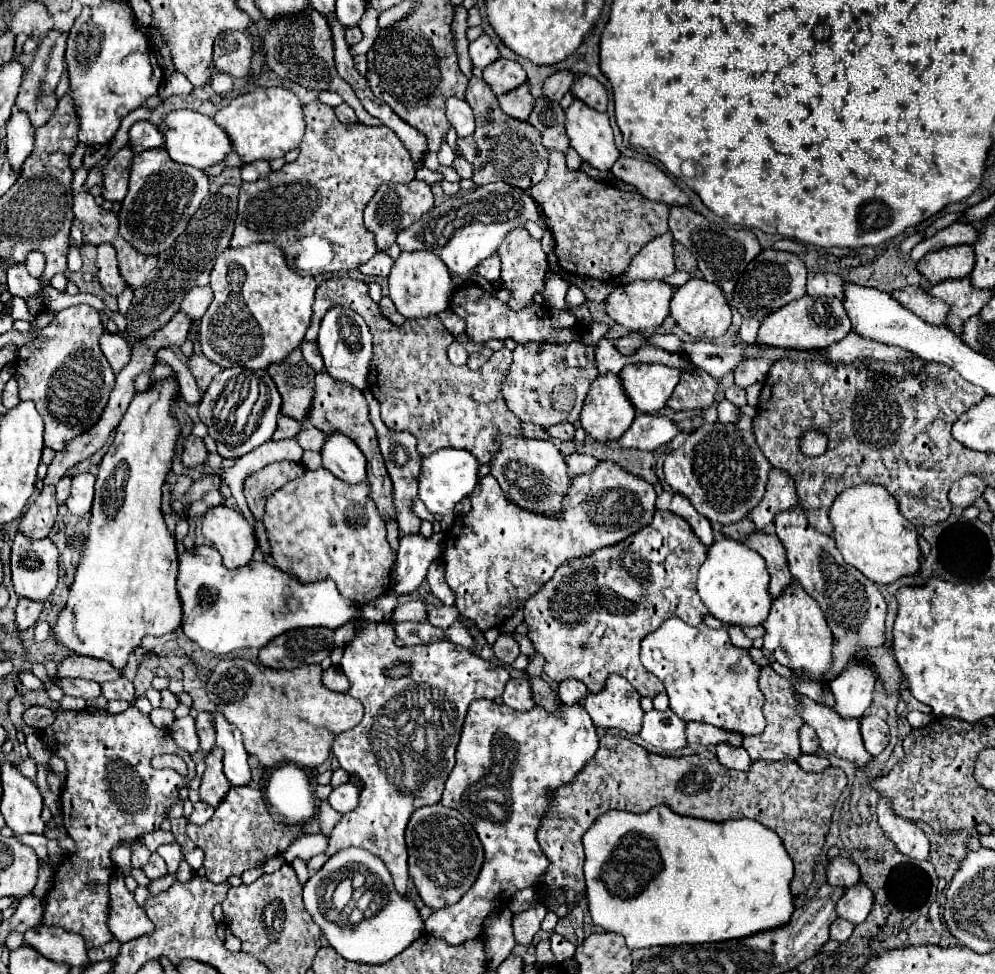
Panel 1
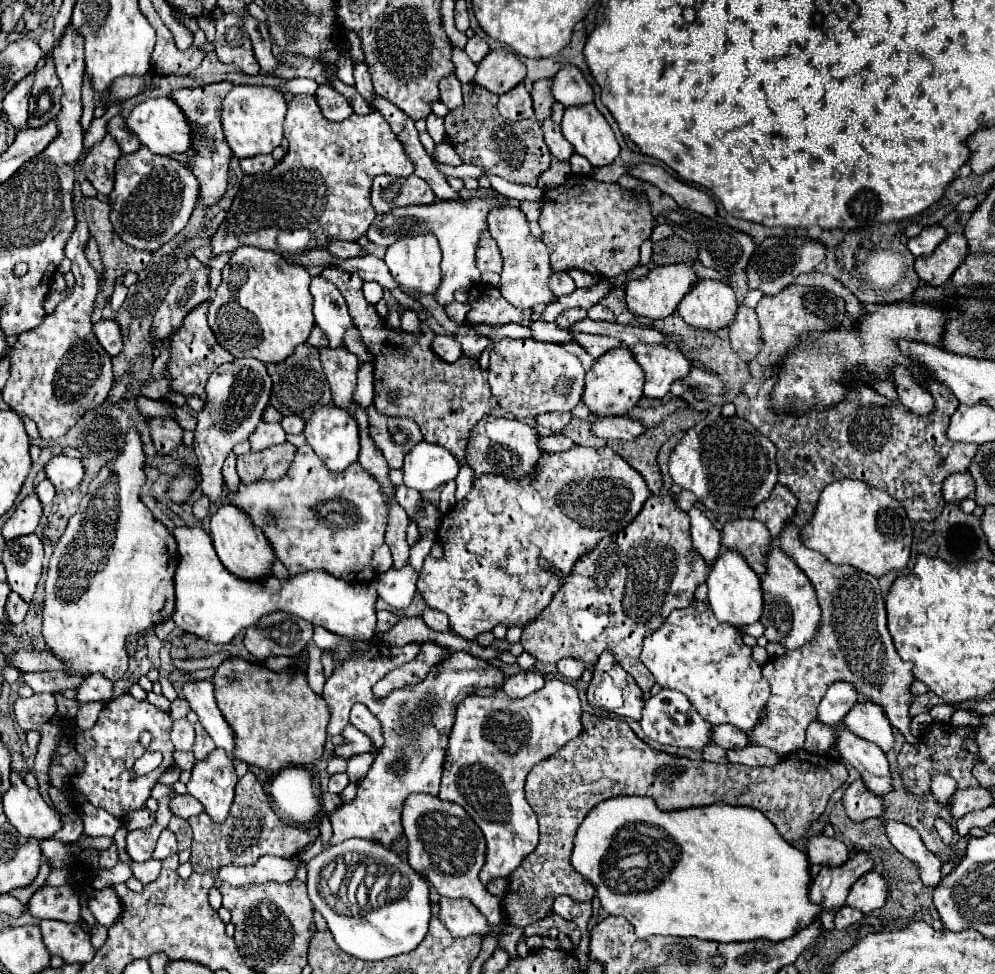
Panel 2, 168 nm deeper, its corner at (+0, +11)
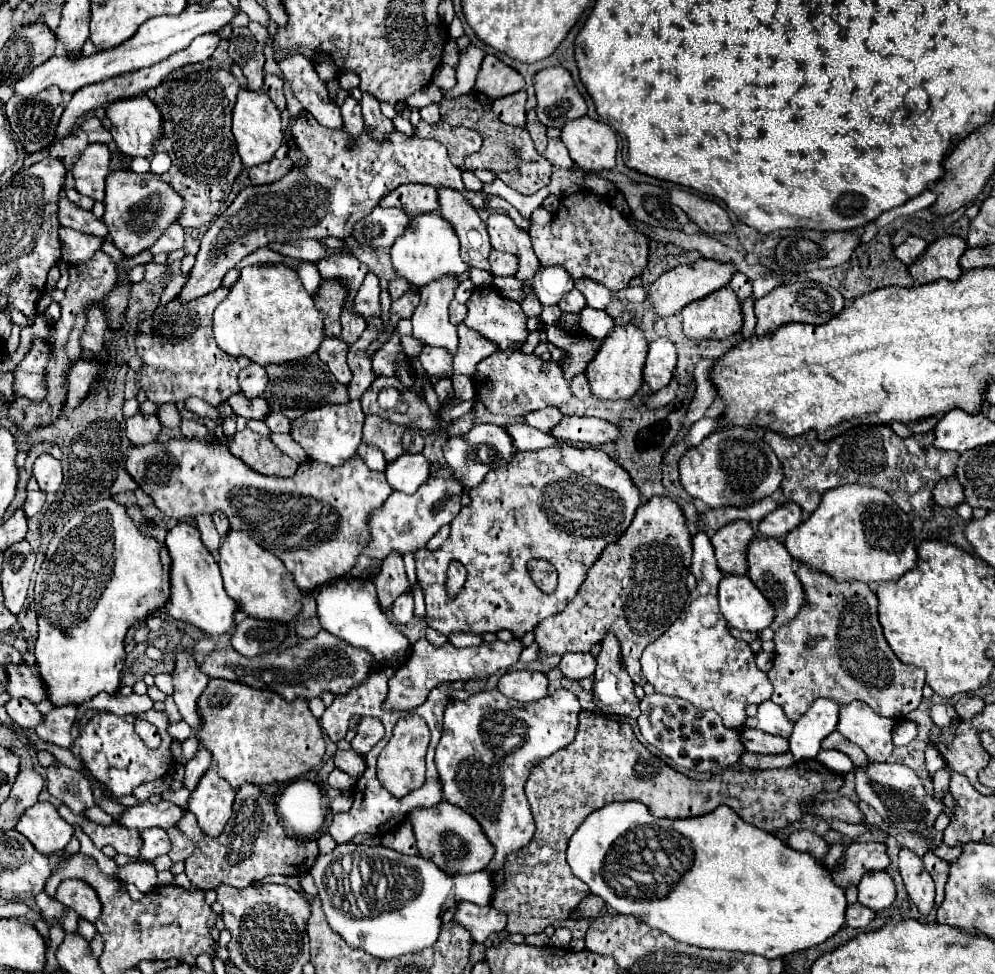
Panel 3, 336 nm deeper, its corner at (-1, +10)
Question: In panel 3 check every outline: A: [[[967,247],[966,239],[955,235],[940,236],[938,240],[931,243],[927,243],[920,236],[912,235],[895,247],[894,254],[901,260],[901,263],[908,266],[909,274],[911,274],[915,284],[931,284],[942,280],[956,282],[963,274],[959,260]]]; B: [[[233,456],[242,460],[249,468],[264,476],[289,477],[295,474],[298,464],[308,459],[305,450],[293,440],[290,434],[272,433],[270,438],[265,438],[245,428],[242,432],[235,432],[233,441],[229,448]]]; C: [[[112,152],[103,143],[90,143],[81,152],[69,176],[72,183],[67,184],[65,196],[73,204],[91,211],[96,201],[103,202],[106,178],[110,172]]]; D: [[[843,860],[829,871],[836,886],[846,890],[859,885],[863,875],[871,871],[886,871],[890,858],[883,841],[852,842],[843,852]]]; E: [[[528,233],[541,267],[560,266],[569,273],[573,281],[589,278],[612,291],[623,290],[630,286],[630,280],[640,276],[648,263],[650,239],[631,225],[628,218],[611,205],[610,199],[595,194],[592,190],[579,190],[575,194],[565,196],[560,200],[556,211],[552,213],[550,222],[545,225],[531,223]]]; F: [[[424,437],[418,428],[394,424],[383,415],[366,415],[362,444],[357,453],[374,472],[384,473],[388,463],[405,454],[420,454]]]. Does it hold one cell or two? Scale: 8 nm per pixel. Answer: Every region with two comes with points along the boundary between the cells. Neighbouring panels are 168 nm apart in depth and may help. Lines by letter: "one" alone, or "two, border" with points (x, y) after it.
A: two, border (929, 243), (924, 251), (908, 267)
B: two, border (269, 439), (283, 451), (297, 464)
C: two, border (72, 183), (82, 194), (96, 200)
D: one
E: one
F: two, border (362, 443), (371, 446), (375, 445), (381, 451), (387, 463)

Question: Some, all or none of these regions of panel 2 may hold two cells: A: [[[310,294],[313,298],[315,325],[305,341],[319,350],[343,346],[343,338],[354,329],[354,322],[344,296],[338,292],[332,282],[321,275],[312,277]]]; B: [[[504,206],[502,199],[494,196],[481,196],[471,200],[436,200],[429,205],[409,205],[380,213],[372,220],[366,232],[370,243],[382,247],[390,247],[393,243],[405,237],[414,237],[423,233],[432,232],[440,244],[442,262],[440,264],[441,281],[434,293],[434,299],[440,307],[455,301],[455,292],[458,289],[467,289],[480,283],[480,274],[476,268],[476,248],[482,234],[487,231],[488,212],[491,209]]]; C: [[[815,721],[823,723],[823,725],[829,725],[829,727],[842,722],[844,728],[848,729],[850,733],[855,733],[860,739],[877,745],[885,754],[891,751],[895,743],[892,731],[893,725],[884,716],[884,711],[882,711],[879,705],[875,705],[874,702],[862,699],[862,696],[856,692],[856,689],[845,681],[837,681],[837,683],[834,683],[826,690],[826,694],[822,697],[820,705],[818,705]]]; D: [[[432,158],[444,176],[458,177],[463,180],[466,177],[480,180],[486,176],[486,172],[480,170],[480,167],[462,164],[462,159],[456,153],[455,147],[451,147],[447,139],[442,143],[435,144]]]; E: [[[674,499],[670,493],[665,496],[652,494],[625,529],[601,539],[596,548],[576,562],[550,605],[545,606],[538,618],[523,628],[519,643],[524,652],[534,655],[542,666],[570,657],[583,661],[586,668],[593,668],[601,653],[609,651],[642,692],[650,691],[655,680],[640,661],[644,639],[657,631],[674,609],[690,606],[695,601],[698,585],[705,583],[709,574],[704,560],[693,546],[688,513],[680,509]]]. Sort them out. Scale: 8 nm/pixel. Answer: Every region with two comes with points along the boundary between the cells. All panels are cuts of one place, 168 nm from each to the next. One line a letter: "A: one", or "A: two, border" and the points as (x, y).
A: two, border (315, 324), (327, 337), (329, 346)
B: one
C: two, border (861, 699), (848, 711), (841, 721)
D: two, border (435, 162), (448, 165), (463, 164)
E: one

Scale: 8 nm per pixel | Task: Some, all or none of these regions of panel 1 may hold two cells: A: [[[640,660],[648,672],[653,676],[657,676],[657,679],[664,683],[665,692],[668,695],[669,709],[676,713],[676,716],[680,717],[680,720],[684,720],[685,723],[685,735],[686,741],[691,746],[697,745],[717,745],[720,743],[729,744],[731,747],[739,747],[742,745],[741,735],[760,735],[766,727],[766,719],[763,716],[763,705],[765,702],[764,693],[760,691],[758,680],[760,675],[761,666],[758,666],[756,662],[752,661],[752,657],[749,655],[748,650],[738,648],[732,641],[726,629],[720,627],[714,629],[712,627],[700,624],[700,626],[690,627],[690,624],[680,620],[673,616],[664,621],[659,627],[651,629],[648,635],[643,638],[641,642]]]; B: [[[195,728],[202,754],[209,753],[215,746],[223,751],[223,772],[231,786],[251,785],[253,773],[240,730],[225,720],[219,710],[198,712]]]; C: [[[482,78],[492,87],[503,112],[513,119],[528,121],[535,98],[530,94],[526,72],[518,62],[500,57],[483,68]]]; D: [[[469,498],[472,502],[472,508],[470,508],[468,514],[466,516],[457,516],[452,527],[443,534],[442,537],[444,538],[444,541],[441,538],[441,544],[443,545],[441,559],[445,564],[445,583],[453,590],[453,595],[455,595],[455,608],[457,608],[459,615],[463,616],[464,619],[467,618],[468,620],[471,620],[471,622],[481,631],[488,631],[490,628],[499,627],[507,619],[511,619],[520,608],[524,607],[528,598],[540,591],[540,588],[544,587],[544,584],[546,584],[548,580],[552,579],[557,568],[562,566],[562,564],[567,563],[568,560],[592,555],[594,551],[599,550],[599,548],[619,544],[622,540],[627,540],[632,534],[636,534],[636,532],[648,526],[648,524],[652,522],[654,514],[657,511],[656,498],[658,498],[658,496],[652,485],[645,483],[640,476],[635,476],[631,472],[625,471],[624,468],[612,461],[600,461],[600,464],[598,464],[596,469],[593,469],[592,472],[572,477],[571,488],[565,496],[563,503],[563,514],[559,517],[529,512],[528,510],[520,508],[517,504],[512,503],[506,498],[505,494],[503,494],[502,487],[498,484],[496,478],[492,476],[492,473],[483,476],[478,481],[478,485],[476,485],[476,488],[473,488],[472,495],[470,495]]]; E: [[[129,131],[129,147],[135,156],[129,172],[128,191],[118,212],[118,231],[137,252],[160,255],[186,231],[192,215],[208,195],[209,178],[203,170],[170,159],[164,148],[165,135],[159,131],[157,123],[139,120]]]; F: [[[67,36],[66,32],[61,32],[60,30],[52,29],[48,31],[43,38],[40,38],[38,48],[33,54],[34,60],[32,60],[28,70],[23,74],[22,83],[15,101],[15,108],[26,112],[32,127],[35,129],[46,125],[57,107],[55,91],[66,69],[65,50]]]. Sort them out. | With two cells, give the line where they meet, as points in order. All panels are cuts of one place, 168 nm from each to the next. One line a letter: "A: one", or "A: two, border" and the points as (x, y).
A: two, border (684, 722), (709, 723), (724, 730), (736, 731), (741, 734)
B: two, border (213, 712), (212, 728), (215, 731), (215, 745)
C: two, border (526, 83), (521, 83), (497, 97)
D: one
E: two, border (163, 147), (161, 145), (150, 147), (135, 154)
F: one

